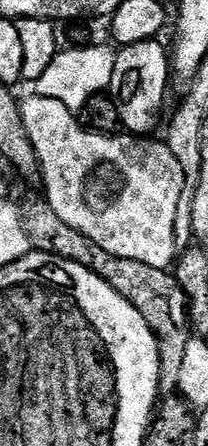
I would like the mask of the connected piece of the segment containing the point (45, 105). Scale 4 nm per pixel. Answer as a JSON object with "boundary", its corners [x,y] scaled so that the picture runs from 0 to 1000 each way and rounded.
{"boundary":[[[183,215],[111,220],[111,267],[120,296],[159,314],[178,341],[197,417],[226,424],[216,451],[332,502],[370,511],[447,547],[486,547],[505,565],[582,574],[601,583],[678,583],[716,601],[822,605],[851,585],[851,554],[837,538],[851,462],[870,430],[894,422],[875,370],[832,350],[798,316],[721,318],[707,305],[538,305],[462,300],[418,289],[375,262],[293,224],[236,224]]]}

